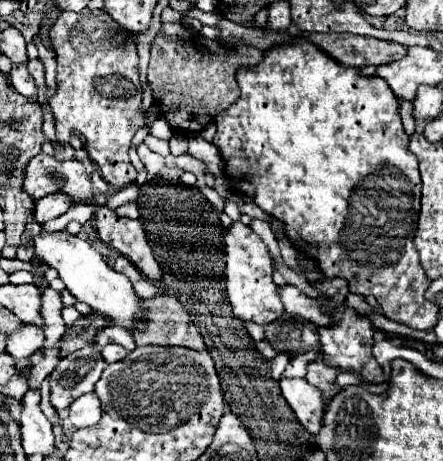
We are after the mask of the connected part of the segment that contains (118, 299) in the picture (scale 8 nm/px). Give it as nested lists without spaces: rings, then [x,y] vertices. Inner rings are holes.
[[[67,229],[53,231],[53,233],[41,231],[33,239],[33,247],[35,247],[35,257],[41,263],[57,269],[59,279],[65,283],[65,289],[77,301],[83,301],[91,309],[109,315],[113,325],[121,325],[129,331],[135,331],[139,325],[143,325],[141,321],[135,319],[135,315],[141,313],[141,307],[139,307],[141,299],[135,295],[131,281],[123,273],[113,271],[85,239],[81,239],[79,235],[71,235]]]

